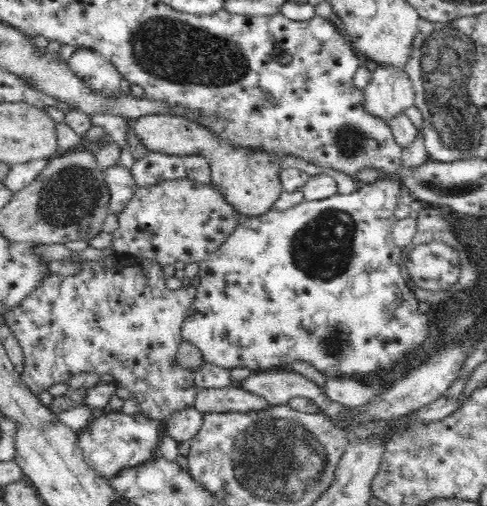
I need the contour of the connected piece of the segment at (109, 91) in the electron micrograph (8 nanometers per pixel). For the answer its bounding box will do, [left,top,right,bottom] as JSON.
[67,48,123,101]

